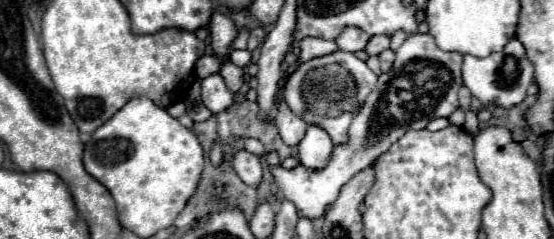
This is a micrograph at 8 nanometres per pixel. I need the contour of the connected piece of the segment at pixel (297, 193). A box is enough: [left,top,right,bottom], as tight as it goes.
[270,33,462,217]

